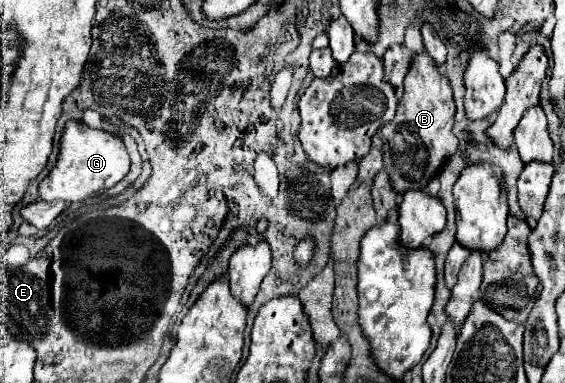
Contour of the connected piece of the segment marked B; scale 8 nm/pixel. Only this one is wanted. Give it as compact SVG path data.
M429 22L421 26L425 50L423 54L417 54L409 66L409 72L405 76L405 90L397 106L397 114L393 118L393 136L387 140L389 150L393 154L385 154L385 170L389 172L393 188L403 194L407 190L421 190L427 186L427 182L439 172L439 168L445 164L445 160L455 154L457 150L457 138L451 132L453 126L453 114L455 114L455 102L453 102L453 90L447 80L439 72L437 66L445 62L447 48L439 40L437 32L431 28Z

